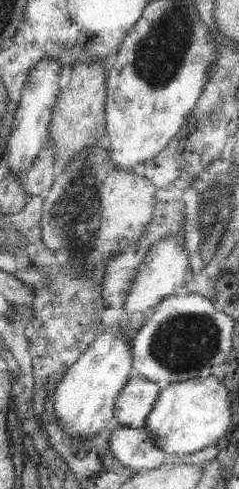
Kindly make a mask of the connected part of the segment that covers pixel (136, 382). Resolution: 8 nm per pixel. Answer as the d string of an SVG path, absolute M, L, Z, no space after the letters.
M133 373L116 398L114 420L120 426L144 429L147 415L161 391L155 382Z

